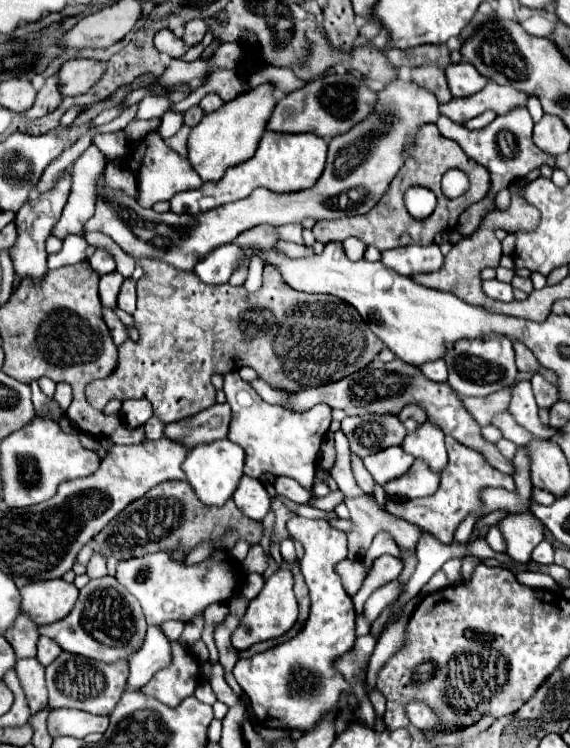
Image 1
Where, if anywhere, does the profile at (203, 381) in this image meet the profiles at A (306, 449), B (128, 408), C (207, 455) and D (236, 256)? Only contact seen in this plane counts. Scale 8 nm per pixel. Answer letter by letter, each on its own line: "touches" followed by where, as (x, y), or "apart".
A: touches (230, 371)
B: touches (142, 398)
C: apart
D: touches (208, 283)

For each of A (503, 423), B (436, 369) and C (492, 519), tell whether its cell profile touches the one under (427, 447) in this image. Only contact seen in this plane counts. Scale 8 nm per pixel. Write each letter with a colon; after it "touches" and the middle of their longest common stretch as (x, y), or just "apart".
A: apart
B: apart
C: apart

